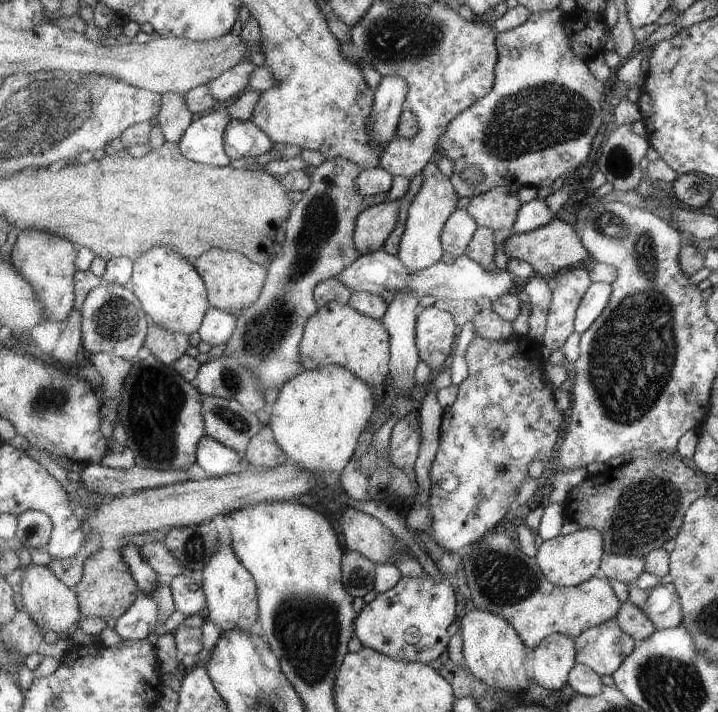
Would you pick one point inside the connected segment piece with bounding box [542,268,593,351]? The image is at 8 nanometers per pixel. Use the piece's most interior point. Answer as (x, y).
(568, 288)

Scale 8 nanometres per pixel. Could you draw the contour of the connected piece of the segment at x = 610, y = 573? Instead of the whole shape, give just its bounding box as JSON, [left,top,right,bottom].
[596,552,646,584]

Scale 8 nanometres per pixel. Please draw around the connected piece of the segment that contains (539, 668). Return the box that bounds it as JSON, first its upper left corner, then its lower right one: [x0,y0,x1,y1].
[532,634,578,690]

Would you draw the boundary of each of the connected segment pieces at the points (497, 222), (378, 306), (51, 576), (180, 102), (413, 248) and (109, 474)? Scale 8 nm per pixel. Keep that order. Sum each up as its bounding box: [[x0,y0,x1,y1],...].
[[467,187,522,231],[302,292,390,388],[18,563,83,636],[155,94,193,144],[397,163,458,273],[79,462,207,496]]

